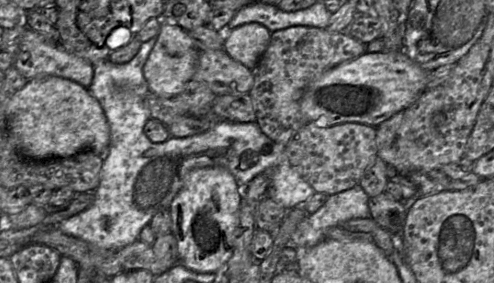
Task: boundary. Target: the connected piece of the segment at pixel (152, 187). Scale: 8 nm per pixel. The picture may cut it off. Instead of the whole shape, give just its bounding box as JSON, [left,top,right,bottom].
[58,37,315,249]

